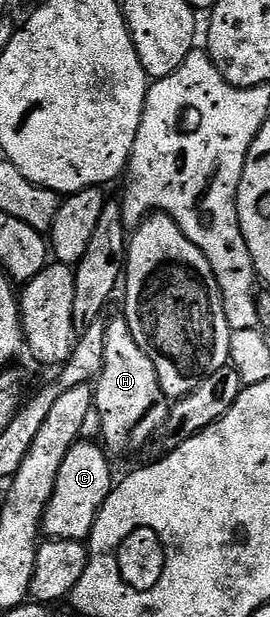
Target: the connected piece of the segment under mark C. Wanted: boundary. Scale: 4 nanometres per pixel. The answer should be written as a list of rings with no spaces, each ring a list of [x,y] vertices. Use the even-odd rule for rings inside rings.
[[[78,441],[70,447],[67,457],[63,457],[63,465],[59,465],[59,477],[55,481],[51,501],[47,501],[47,509],[41,518],[41,531],[44,534],[47,533],[46,536],[49,539],[88,540],[90,533],[93,532],[95,521],[99,517],[99,509],[103,509],[109,492],[115,486],[115,478],[113,479],[113,471],[109,468],[108,458],[110,459],[110,456],[107,454],[106,448],[93,441]]]

